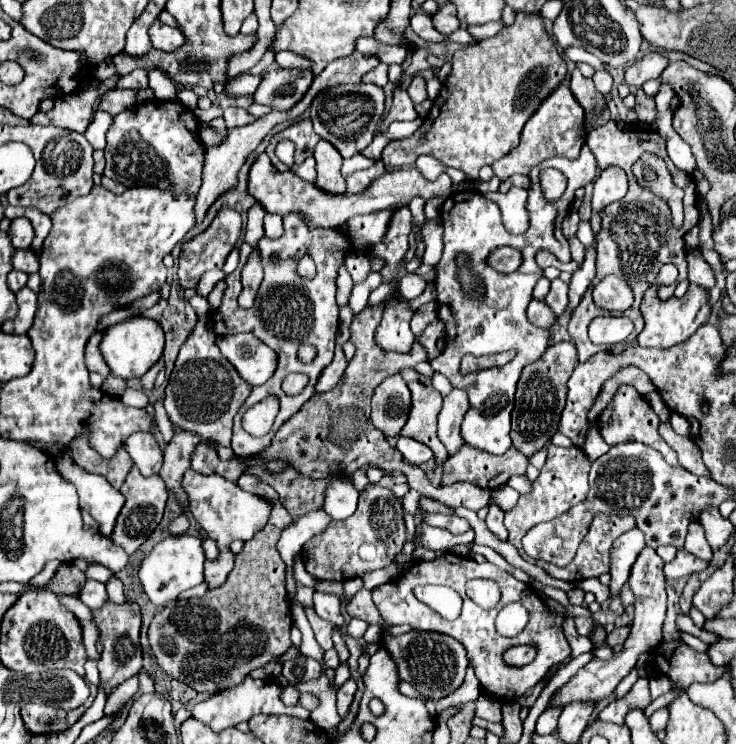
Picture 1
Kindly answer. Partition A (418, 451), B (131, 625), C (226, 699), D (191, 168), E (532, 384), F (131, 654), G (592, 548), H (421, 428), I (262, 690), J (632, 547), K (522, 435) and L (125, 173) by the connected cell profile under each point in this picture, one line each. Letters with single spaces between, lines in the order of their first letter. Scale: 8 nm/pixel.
A
B F
C I
D L
E K
G
H
J

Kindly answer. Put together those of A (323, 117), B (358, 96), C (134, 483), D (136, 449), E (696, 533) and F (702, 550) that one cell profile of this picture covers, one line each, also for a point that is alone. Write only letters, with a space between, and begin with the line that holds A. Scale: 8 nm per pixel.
A B
C
D
E F

